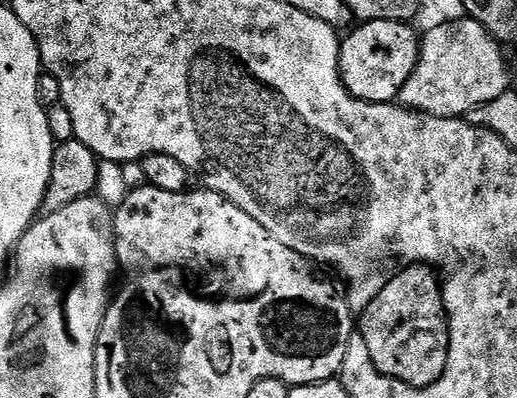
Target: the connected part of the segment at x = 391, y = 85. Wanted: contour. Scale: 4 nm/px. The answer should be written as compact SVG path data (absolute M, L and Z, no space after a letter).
M368 20L358 26L352 27L339 45L339 73L344 86L353 98L370 104L398 101L399 91L409 82L409 74L419 61L420 33L402 20Z

